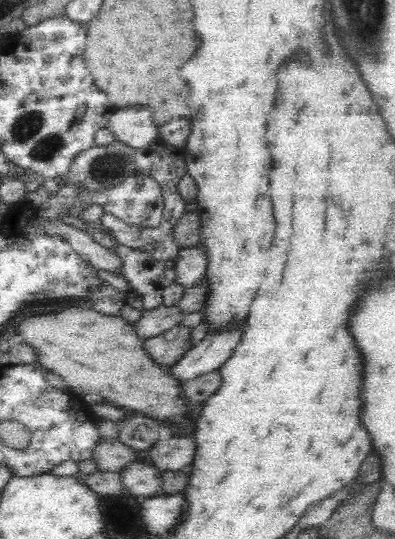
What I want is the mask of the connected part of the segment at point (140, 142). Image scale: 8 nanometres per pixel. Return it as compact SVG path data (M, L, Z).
M126 107L118 109L107 128L118 141L134 148L146 148L160 140L159 127L154 121L154 113L146 107Z

